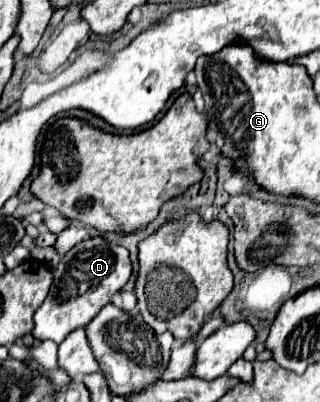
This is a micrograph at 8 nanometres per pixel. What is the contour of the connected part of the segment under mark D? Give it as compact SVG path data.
M99 236L79 242L57 264L49 294L35 312L35 326L31 334L35 336L35 340L53 340L61 344L69 332L91 322L91 318L95 318L95 314L109 302L109 298L125 286L129 276L131 260L129 252L123 246L107 244Z

